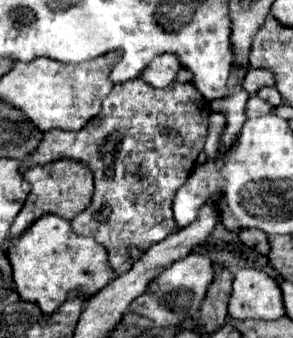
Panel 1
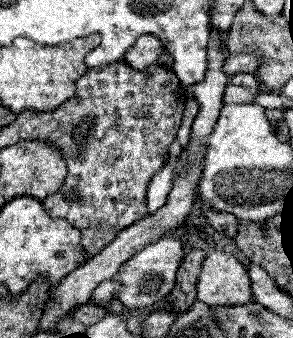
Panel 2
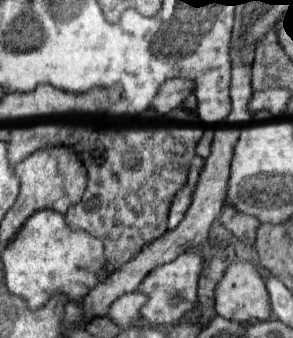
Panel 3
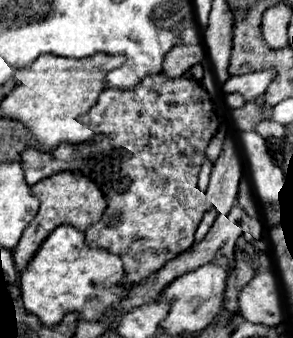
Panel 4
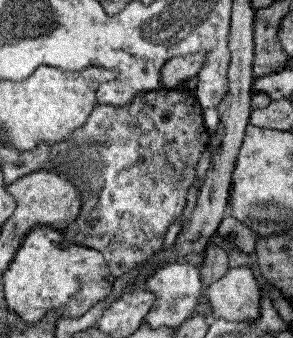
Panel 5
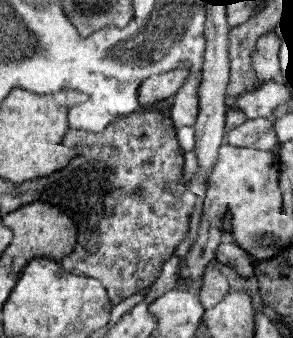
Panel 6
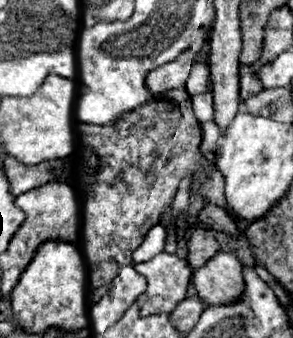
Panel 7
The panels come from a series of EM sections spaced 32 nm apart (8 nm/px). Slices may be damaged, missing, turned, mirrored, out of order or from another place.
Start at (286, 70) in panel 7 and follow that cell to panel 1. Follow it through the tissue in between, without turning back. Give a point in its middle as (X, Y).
(256, 79)

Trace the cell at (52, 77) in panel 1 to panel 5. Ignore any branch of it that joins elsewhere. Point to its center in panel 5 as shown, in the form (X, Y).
(48, 107)

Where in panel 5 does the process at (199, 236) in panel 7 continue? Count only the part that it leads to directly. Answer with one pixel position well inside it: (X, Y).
(216, 264)

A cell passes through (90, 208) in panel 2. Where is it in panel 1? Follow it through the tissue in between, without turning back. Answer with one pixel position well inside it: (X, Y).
(144, 140)

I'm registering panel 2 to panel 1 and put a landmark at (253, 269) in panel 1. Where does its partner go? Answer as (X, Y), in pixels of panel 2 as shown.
(224, 256)

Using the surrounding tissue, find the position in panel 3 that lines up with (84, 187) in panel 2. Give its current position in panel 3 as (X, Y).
(106, 194)

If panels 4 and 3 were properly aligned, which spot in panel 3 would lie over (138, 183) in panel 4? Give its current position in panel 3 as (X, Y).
(112, 156)

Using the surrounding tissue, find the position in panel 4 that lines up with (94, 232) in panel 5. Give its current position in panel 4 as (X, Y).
(114, 236)

